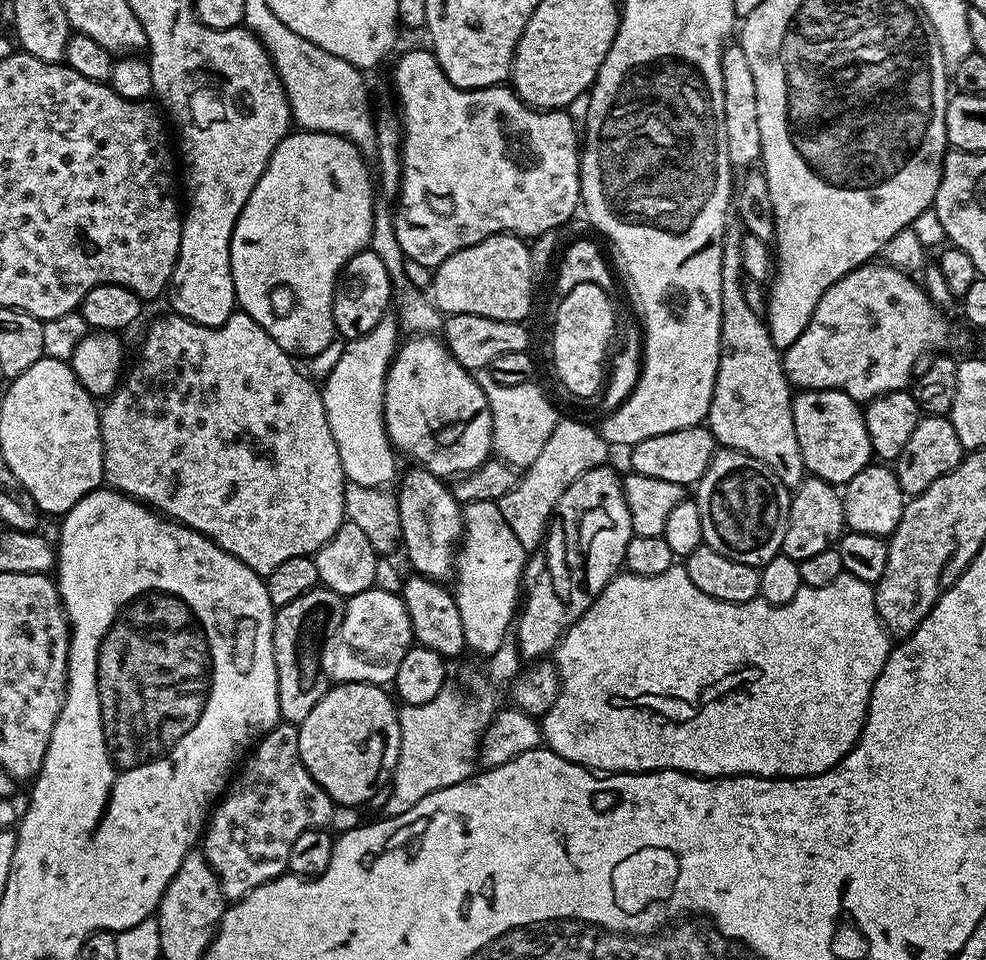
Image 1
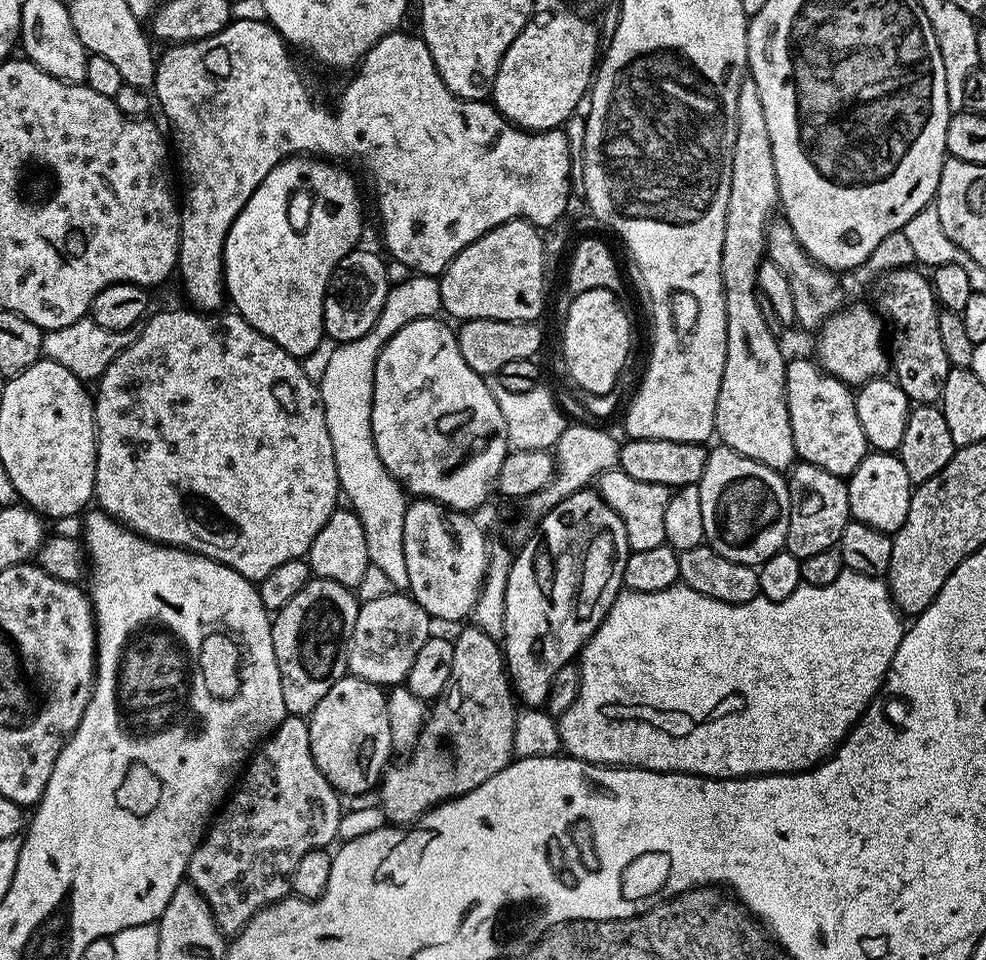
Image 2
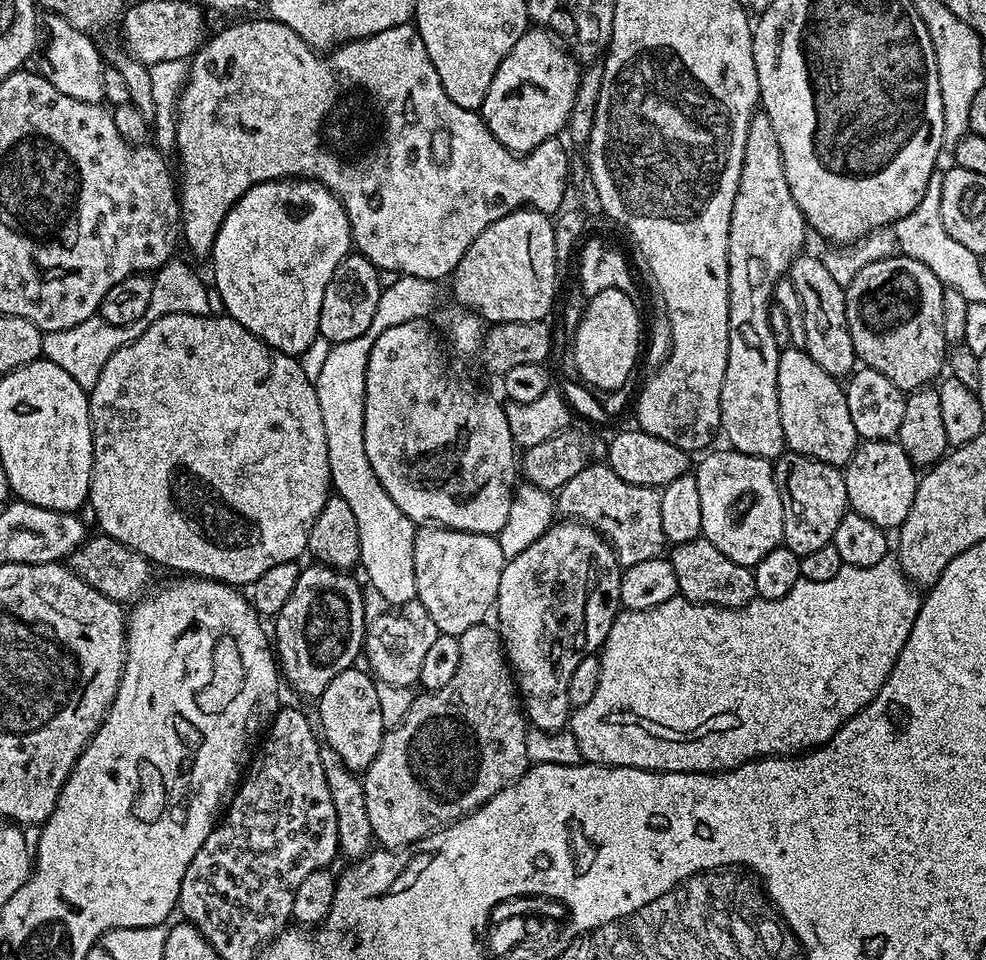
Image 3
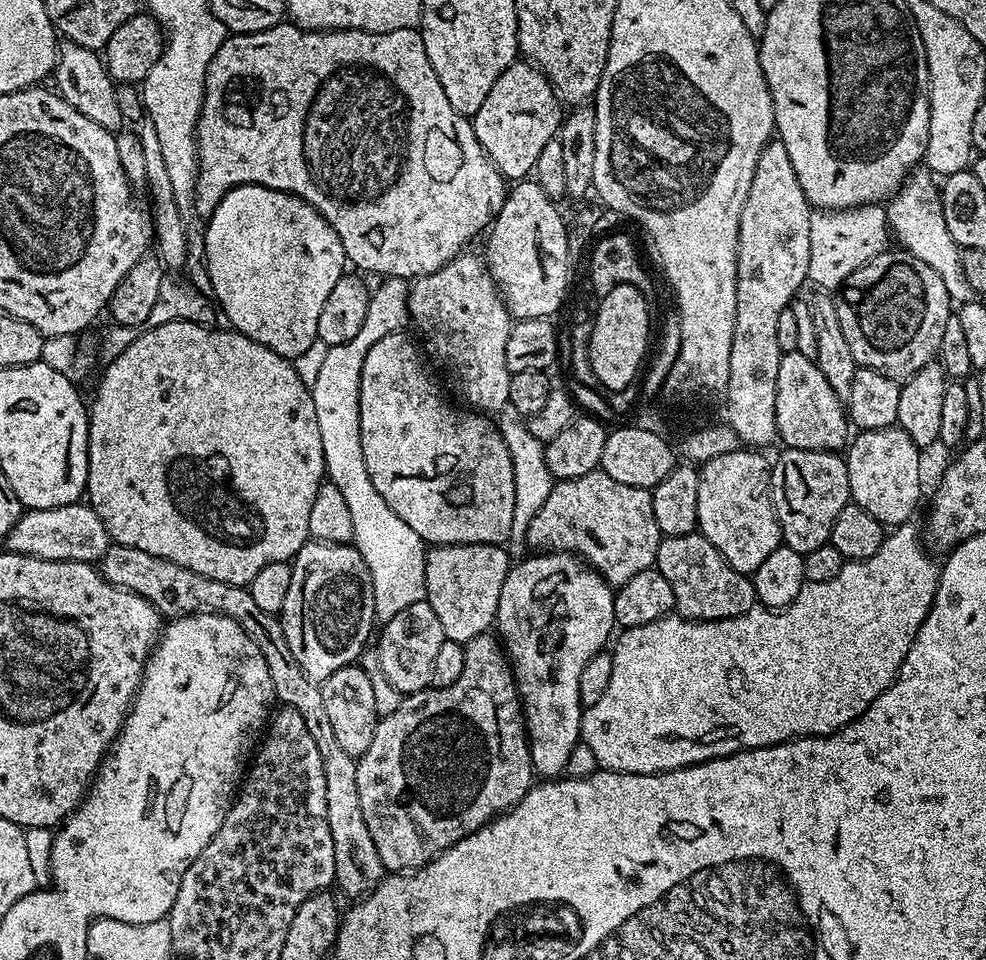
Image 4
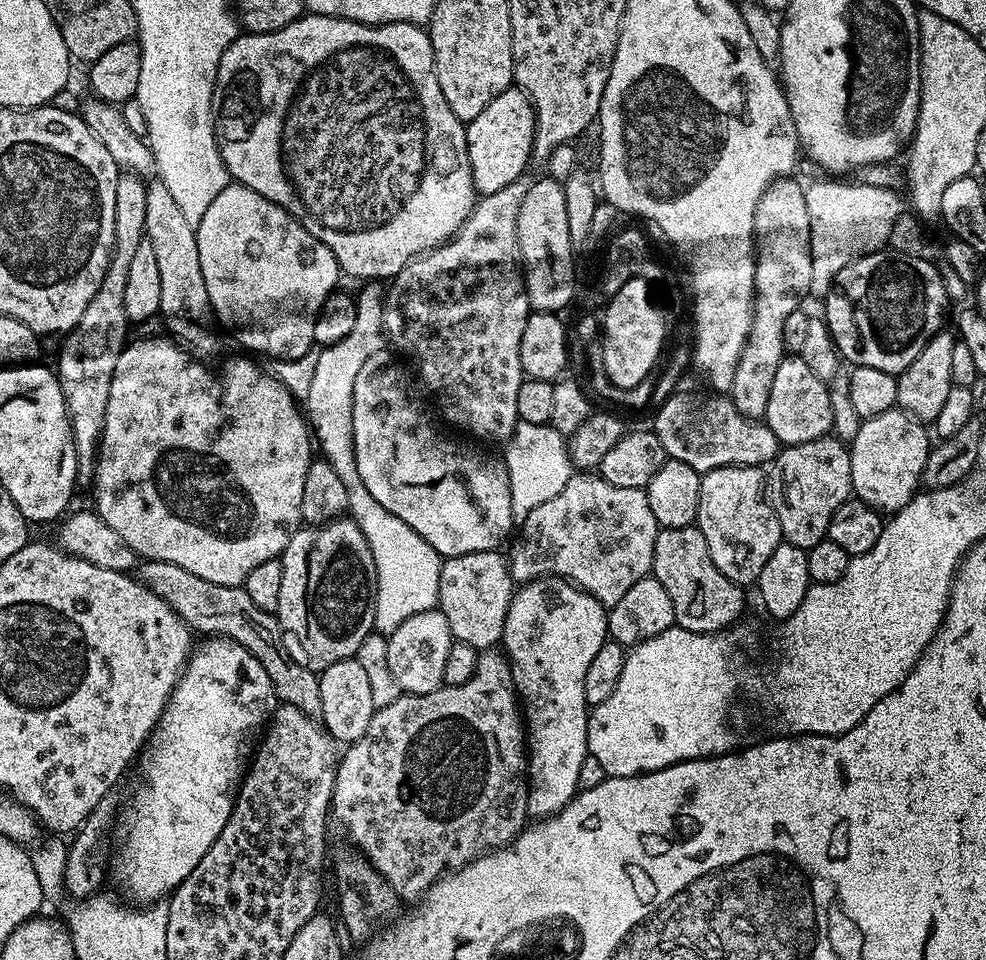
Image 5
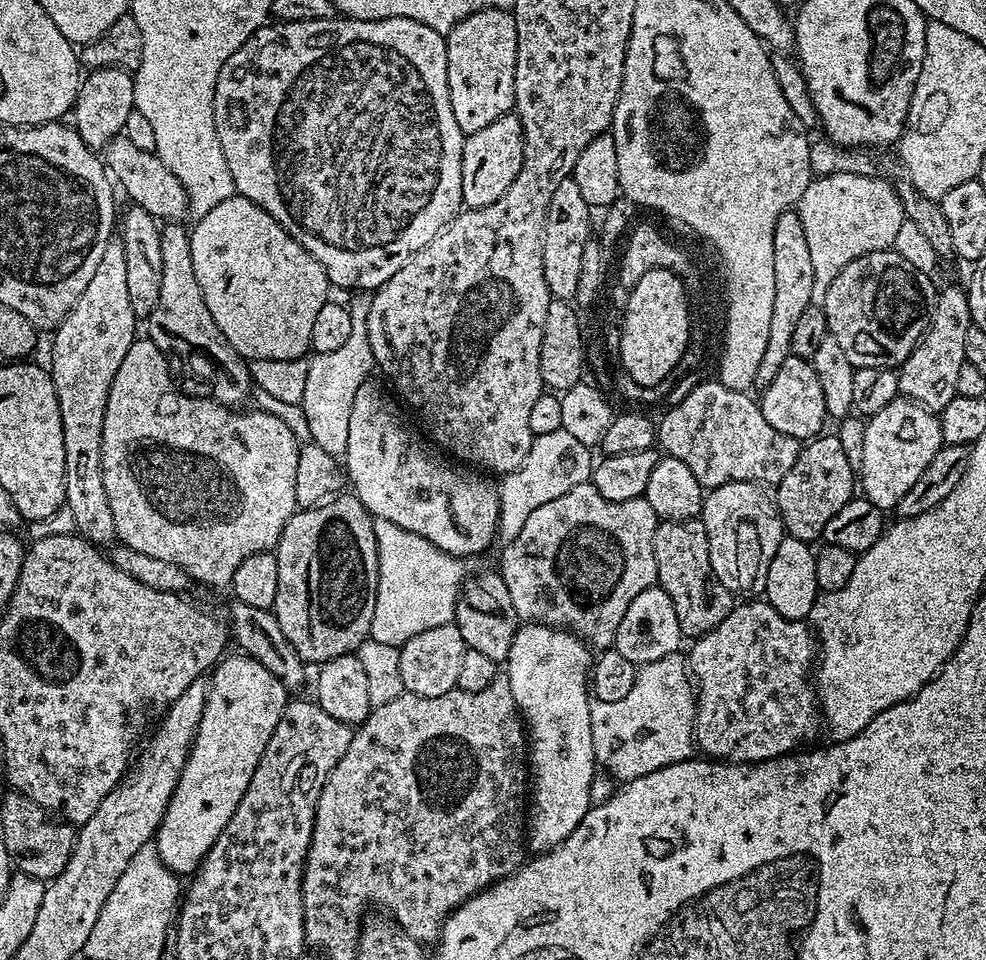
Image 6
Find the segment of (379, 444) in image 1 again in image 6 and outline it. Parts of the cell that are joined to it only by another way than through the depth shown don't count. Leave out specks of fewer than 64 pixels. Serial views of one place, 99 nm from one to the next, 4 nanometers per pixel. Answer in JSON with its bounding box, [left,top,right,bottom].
[302,294,454,645]

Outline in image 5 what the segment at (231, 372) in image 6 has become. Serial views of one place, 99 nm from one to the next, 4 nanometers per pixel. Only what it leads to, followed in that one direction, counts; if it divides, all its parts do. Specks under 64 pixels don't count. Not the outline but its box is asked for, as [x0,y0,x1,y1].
[144,178,220,362]

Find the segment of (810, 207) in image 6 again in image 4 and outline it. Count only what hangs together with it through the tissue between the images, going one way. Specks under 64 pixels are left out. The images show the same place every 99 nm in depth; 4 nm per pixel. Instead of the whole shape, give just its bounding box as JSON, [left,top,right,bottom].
[808,205,890,291]

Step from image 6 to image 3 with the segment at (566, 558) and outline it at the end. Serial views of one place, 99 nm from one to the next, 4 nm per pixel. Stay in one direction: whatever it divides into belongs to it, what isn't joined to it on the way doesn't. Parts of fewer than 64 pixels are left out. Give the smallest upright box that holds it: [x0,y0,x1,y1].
[554,462,666,568]

